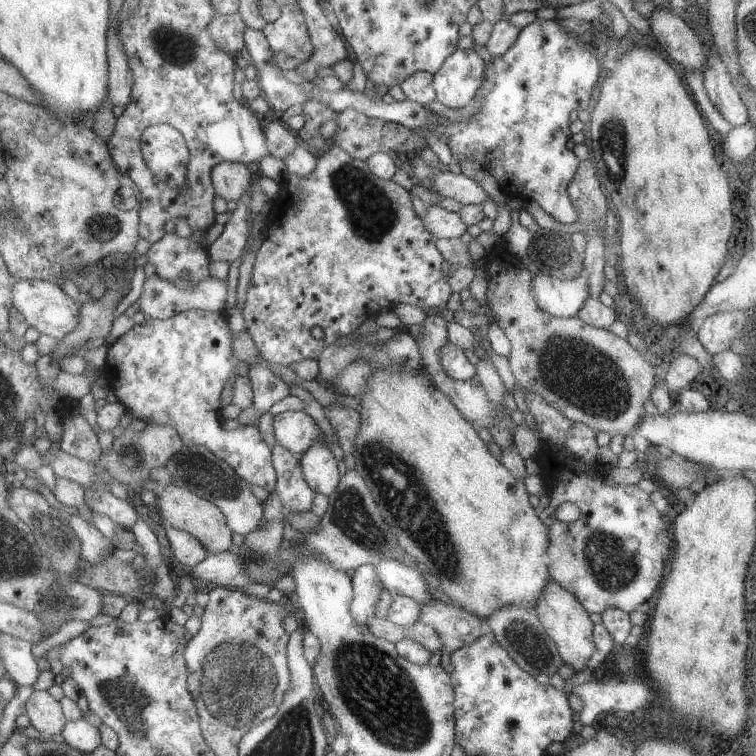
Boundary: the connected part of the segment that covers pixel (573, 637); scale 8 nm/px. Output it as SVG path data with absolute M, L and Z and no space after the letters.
M552 581L544 588L544 592L534 604L534 610L537 619L541 622L543 632L555 642L563 664L569 664L569 668L573 668L575 672L588 670L586 662L595 650L595 644L592 634L594 625L589 620L590 614L585 611L585 608L567 590Z

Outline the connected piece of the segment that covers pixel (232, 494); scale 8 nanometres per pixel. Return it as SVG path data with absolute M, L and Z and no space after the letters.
M184 444L164 467L172 477L172 483L189 490L196 496L215 504L225 514L229 527L243 536L261 527L265 515L266 502L253 494L253 486L244 480L227 463L218 458L207 446Z

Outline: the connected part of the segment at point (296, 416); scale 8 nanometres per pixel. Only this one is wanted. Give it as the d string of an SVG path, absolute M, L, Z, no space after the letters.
M286 411L274 418L274 428L276 429L276 438L278 443L289 448L297 456L305 455L313 444L329 444L333 454L338 460L343 461L346 453L343 448L331 440L321 426L317 424L315 418L311 418L307 412Z

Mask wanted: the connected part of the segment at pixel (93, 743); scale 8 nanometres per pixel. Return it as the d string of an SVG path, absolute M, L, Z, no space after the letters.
M86 719L68 721L60 739L87 755L91 755L103 745L100 728Z

